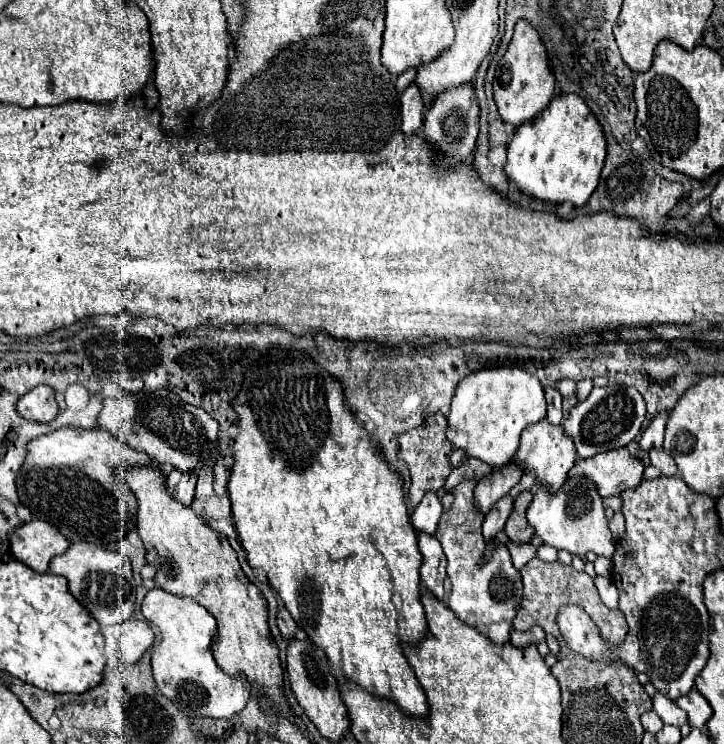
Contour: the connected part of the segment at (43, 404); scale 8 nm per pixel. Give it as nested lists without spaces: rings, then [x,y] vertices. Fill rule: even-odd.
[[[37,386],[19,398],[17,412],[31,422],[49,424],[59,412],[59,408],[57,408],[53,390],[49,386]]]

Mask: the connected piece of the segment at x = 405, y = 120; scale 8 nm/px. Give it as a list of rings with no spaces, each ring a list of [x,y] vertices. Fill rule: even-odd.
[[[411,84],[401,94],[401,130],[405,134],[415,134],[423,126],[423,98],[419,94],[419,88]]]

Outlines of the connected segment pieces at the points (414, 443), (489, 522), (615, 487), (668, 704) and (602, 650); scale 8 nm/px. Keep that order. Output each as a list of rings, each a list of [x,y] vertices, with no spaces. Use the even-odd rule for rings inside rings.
[[[433,414],[421,426],[401,434],[397,440],[399,458],[407,464],[409,474],[411,474],[411,486],[409,486],[409,506],[411,508],[415,508],[427,492],[437,492],[445,484],[451,472],[449,458],[447,458],[451,452],[451,446],[447,446],[445,442],[445,428],[447,428],[447,418],[443,414]]]
[[[507,496],[507,498],[503,498],[503,502],[499,502],[499,506],[495,506],[495,510],[491,514],[487,514],[487,518],[483,522],[485,542],[493,540],[505,528],[505,522],[507,522],[511,510],[513,510],[513,500]]]
[[[627,448],[623,450],[611,450],[597,454],[587,460],[579,460],[569,476],[585,476],[595,486],[601,498],[609,496],[621,496],[625,490],[637,488],[643,480],[643,464],[629,454]]]
[[[657,692],[651,700],[653,700],[653,710],[659,714],[659,718],[665,724],[671,724],[671,726],[687,724],[687,714],[683,714],[683,710],[679,710],[679,706],[675,706],[675,702],[669,700],[667,696]]]
[[[565,606],[563,610],[559,610],[557,624],[559,624],[559,630],[561,630],[567,646],[571,650],[575,650],[577,654],[591,658],[591,660],[609,656],[605,642],[599,638],[597,626],[577,606]]]

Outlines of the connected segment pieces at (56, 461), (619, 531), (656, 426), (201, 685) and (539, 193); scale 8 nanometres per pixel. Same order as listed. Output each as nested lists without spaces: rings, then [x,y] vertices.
[[[63,428],[27,446],[27,462],[19,472],[19,498],[35,518],[51,522],[71,542],[85,540],[111,546],[137,528],[137,498],[117,476],[117,468],[155,466],[147,454],[131,450],[107,430]]]
[[[615,512],[615,518],[609,522],[609,528],[611,528],[613,540],[615,542],[621,542],[623,536],[625,536],[625,520],[623,520],[623,514],[621,512]]]
[[[661,412],[651,424],[649,428],[643,432],[641,440],[639,440],[639,448],[649,452],[651,448],[661,448],[663,444],[663,432],[665,432],[665,422],[667,422],[667,414]]]
[[[161,588],[147,592],[141,612],[147,622],[159,628],[161,644],[151,652],[153,678],[157,688],[187,716],[233,718],[239,714],[247,700],[251,686],[245,678],[227,676],[211,654],[211,638],[215,636],[215,618],[191,598],[173,596]]]
[[[563,94],[553,98],[551,104],[533,122],[527,122],[517,128],[513,140],[507,144],[507,164],[503,170],[509,182],[513,182],[521,192],[541,202],[551,202],[551,204],[571,202],[575,208],[581,208],[587,204],[587,200],[591,198],[591,194],[599,184],[603,156],[605,156],[605,138],[599,122],[595,120],[591,110],[579,96]]]

